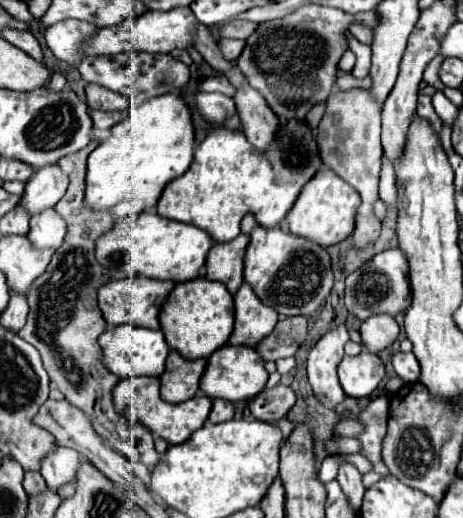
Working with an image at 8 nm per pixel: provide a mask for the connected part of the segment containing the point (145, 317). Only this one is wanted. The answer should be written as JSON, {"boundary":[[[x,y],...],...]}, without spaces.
{"boundary":[[[148,277],[120,279],[120,281],[112,281],[112,283],[106,283],[104,287],[100,287],[98,307],[110,327],[130,323],[130,325],[138,325],[138,327],[146,327],[146,329],[160,329],[158,311],[172,289],[174,289],[172,281],[158,281],[158,279],[148,279]]]}

